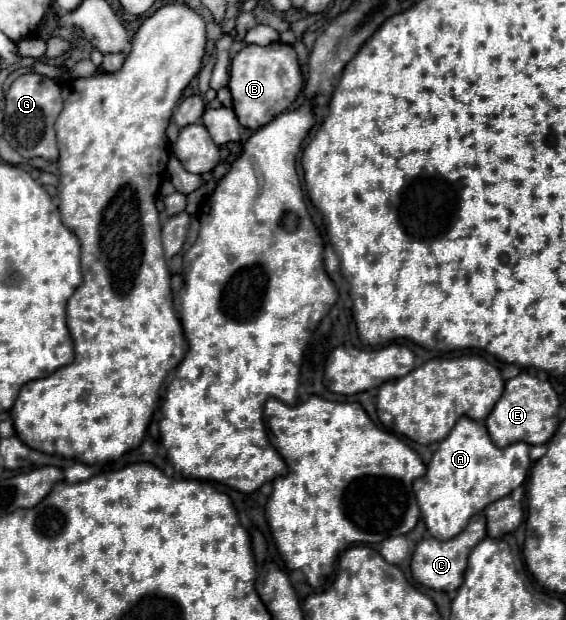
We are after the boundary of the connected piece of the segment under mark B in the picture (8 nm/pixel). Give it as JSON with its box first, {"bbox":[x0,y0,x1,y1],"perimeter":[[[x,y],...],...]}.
{"bbox":[228,42,302,130],"perimeter":[[[272,42],[268,46],[248,44],[244,46],[230,64],[228,88],[234,98],[234,112],[244,128],[260,130],[272,118],[282,114],[302,90],[302,70],[298,64],[296,50],[284,42]]]}

